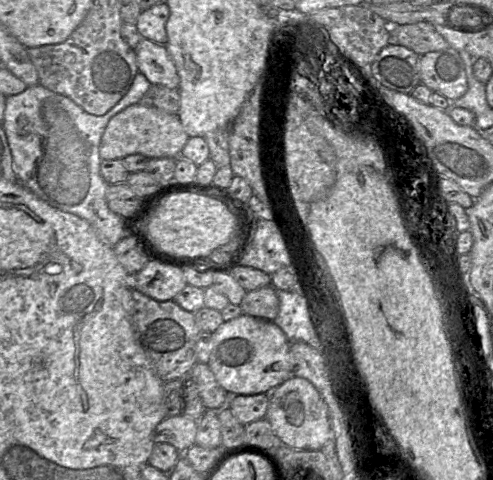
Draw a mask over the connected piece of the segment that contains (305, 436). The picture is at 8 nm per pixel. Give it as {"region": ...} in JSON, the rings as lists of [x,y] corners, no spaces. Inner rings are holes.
{"region":[[[291,377],[272,391],[265,418],[280,441],[295,449],[316,450],[333,438],[327,405],[305,378]]]}

